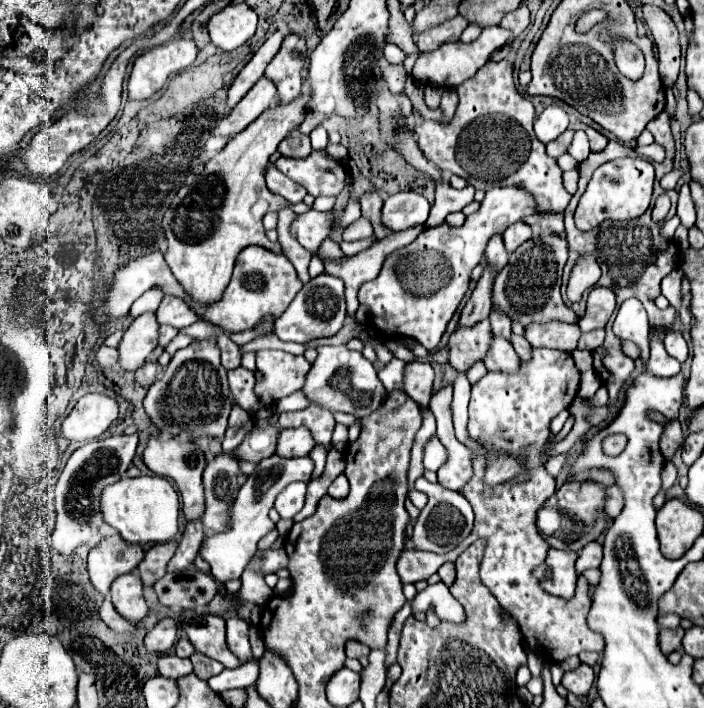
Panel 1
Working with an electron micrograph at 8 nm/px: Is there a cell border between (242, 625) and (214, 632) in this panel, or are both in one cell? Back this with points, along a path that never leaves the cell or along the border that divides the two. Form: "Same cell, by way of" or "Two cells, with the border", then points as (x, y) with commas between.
Two cells, with the border (225, 616), (225, 633), (228, 646), (232, 649), (232, 652), (235, 652), (240, 657), (240, 660), (244, 662)

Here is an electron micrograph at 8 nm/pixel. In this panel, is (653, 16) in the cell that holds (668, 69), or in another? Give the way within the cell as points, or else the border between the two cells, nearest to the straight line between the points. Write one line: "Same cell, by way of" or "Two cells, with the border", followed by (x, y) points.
Same cell, by way of (668, 43)

